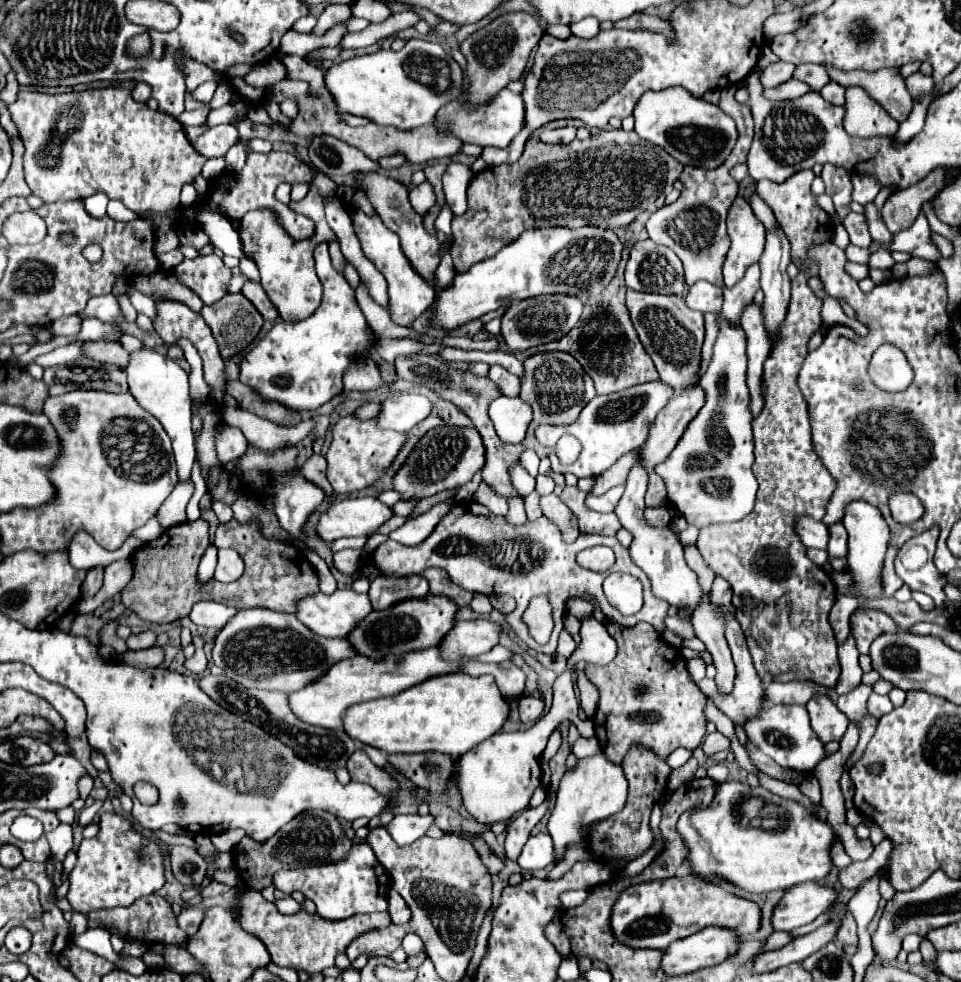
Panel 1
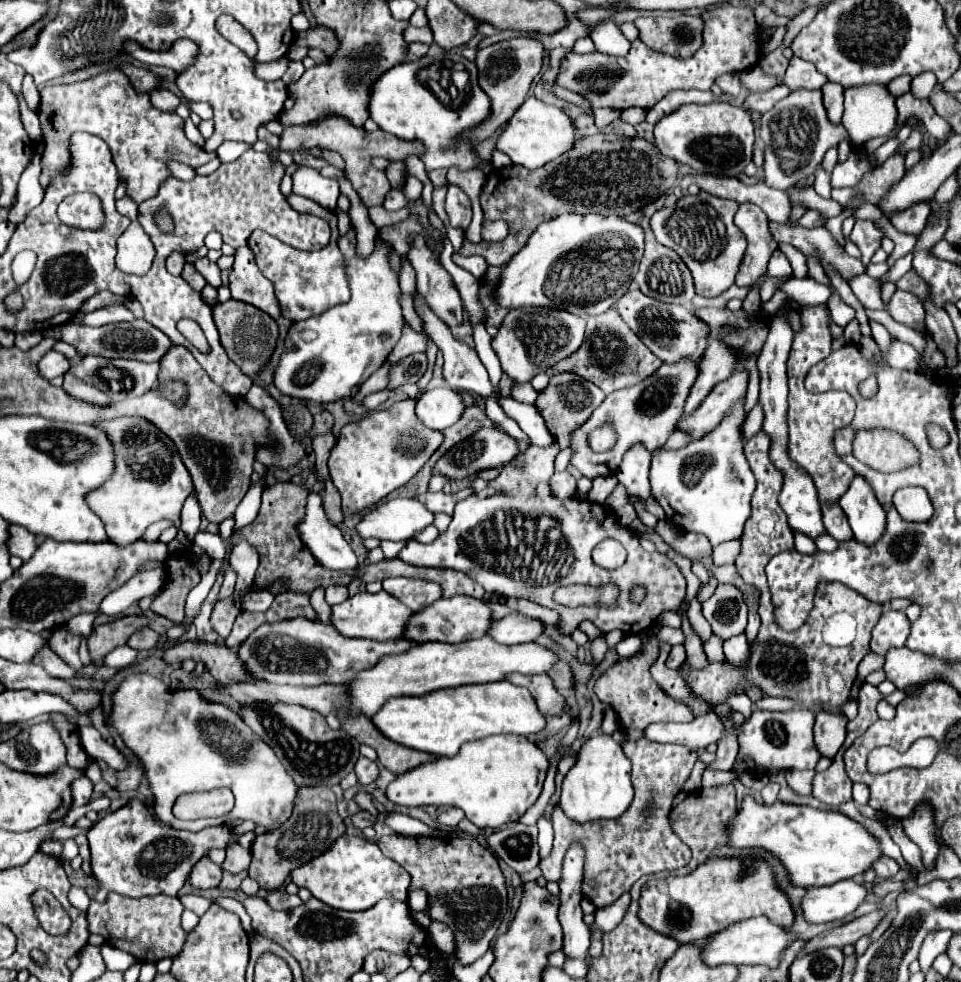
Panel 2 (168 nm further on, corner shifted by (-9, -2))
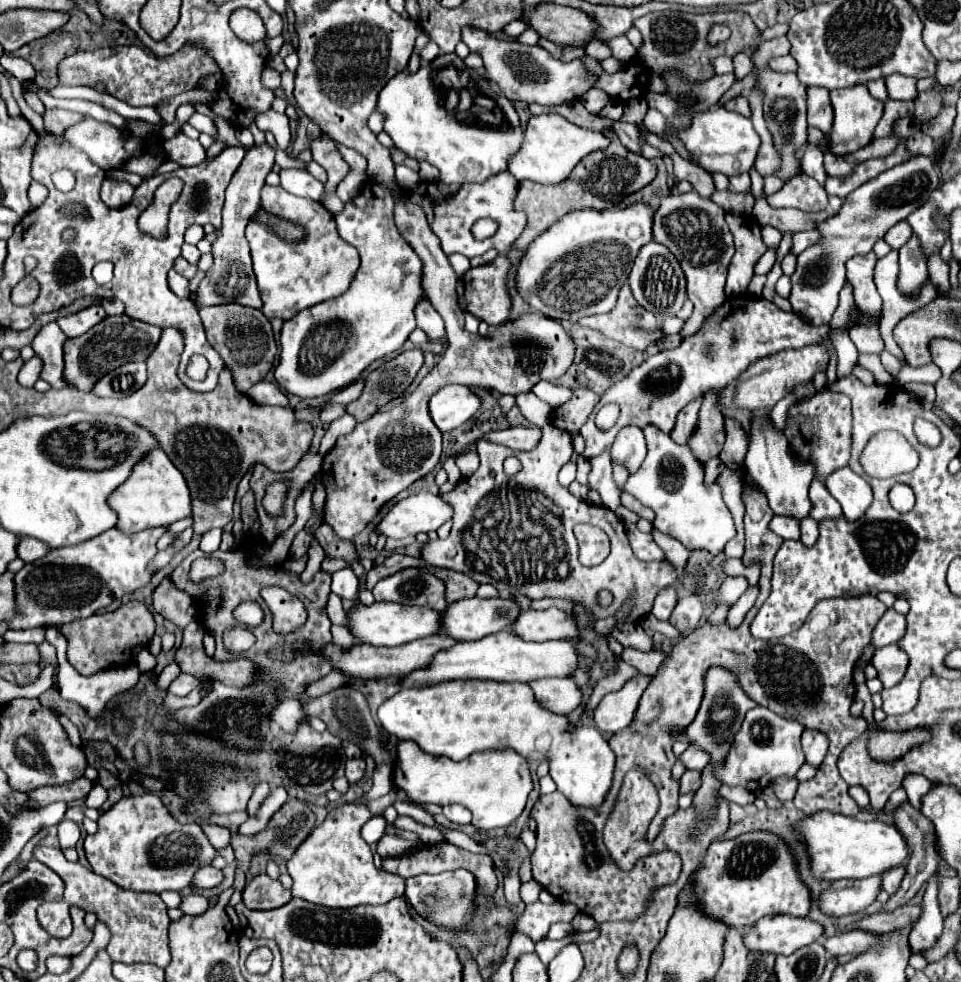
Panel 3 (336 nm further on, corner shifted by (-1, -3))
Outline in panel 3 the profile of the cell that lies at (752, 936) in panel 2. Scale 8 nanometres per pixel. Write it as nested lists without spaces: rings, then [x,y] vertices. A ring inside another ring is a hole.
[[[773,915],[759,919],[757,925],[745,931],[745,945],[751,951],[771,951],[775,955],[791,955],[797,949],[811,945],[823,937],[823,927],[809,917]]]

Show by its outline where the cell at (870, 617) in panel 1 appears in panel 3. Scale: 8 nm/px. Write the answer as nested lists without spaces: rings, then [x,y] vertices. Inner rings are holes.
[[[889,609],[881,621],[877,623],[877,627],[873,629],[873,639],[871,643],[875,647],[885,647],[885,645],[891,645],[891,643],[897,643],[903,639],[907,631],[907,621],[905,621],[905,615]]]

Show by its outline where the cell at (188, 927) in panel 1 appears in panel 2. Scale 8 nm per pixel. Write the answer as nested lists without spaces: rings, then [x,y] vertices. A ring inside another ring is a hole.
[[[189,894],[189,896],[181,896],[181,902],[185,908],[193,910],[197,916],[203,916],[207,912],[207,908],[211,906],[211,902],[203,896],[195,896],[195,894]]]

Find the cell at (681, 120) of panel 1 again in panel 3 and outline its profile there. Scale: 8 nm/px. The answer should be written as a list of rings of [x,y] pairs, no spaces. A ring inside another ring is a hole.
[[[711,107],[705,113],[693,113],[693,123],[687,131],[681,131],[677,135],[685,147],[693,153],[697,163],[707,169],[707,171],[719,171],[723,175],[739,175],[739,173],[749,173],[751,167],[755,165],[757,151],[761,145],[761,139],[757,131],[751,125],[751,119],[731,113],[723,107]]]

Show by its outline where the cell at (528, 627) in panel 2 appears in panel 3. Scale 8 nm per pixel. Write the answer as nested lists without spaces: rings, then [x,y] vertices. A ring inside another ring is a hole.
[[[549,607],[545,611],[525,611],[515,621],[513,631],[525,641],[561,641],[579,637],[575,619],[557,607]]]

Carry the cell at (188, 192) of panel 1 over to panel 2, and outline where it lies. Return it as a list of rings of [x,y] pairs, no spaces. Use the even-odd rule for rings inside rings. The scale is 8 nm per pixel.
[[[171,161],[167,165],[169,166],[173,176],[176,178],[188,179],[191,181],[196,176],[195,170],[185,164],[179,163],[177,161]]]

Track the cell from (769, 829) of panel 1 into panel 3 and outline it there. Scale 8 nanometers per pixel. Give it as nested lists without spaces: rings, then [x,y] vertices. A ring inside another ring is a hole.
[[[815,813],[799,825],[803,839],[809,845],[813,875],[825,881],[835,879],[861,879],[879,875],[891,867],[899,867],[909,857],[909,847],[901,831],[881,819],[859,821],[837,813]]]

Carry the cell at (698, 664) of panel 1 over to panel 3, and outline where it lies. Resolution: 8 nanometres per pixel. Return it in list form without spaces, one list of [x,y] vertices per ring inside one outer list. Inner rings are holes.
[[[655,527],[651,529],[651,535],[653,535],[655,543],[665,551],[665,555],[673,563],[673,567],[677,567],[677,573],[681,573],[685,563],[687,563],[687,559],[689,559],[689,551],[681,545],[681,541],[671,539],[665,533],[659,533],[659,529],[655,529]]]

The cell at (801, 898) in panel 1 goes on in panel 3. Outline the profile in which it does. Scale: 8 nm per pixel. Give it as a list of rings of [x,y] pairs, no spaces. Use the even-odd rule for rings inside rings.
[[[879,875],[855,881],[831,881],[821,895],[821,911],[831,917],[859,913],[877,899],[881,889]]]

